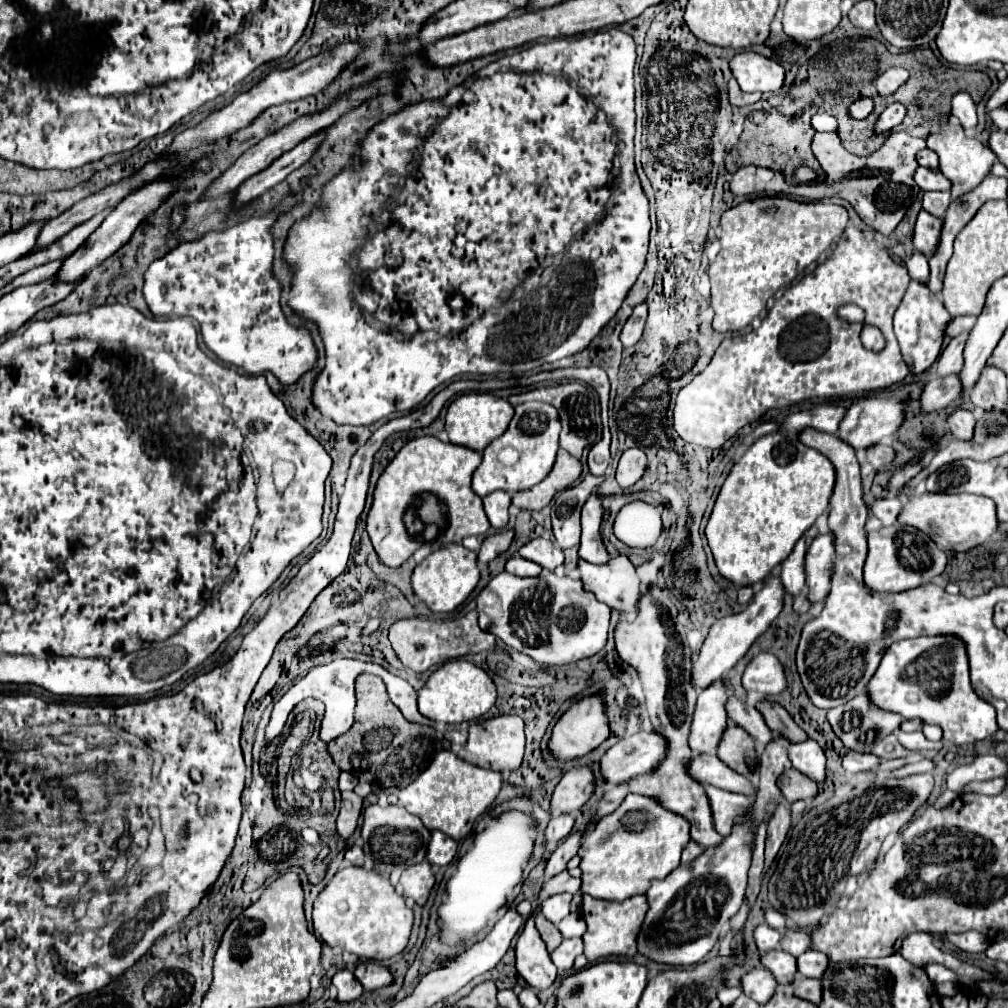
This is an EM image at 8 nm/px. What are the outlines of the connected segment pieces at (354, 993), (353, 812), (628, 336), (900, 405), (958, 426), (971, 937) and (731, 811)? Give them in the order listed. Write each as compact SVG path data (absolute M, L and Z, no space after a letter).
M339 970L333 976L333 986L337 988L337 1000L341 1000L341 1002L357 1000L363 992L363 986L357 982L355 974L349 970Z
M343 792L341 794L341 810L337 816L337 832L343 840L347 840L355 832L357 820L361 814L361 804L363 804L363 798L357 796L355 792Z
M639 304L639 306L633 310L633 314L629 316L629 320L625 322L623 332L621 332L621 342L623 342L625 348L633 346L633 344L641 338L645 320L647 320L647 304Z
M909 396L905 398L867 398L853 404L841 426L839 438L855 450L889 440L905 420Z
M955 408L949 418L949 430L955 438L961 438L961 440L969 440L973 436L973 426L975 426L975 418L969 410L963 410L963 408Z
M976 931L962 934L946 934L946 940L968 953L983 953L990 945L987 937Z
M707 786L707 798L713 814L713 826L721 836L731 832L735 816L743 814L751 804L745 794L733 794L715 786Z

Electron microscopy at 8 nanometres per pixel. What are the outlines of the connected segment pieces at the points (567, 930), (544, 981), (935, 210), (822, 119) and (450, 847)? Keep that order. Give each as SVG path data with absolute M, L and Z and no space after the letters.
M571 914L571 916L567 916L567 918L559 924L559 930L561 930L561 934L563 934L565 938L583 936L583 932L585 932L585 920L579 918L579 916L575 916L575 914Z
M527 918L527 924L517 940L517 970L519 976L537 990L547 990L557 980L557 968L553 966L547 946L541 940L533 918Z
M925 192L925 196L923 196L923 208L929 214L939 216L939 218L945 214L949 202L951 202L949 192Z
M815 114L815 116L811 118L811 124L813 124L813 128L819 130L819 132L837 130L837 120L835 120L833 116L829 116L829 114Z
M439 830L431 832L431 842L427 846L427 860L435 866L449 866L457 854L457 842Z

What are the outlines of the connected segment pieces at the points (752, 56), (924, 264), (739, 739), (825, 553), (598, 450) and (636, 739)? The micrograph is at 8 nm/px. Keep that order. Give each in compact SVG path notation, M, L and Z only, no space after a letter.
M739 52L731 58L729 68L743 92L775 92L783 86L785 70L775 60L755 52Z
M913 252L913 256L907 260L907 270L909 270L909 276L913 280L927 282L929 280L929 262L927 262L927 256L921 254L921 252Z
M727 724L721 742L717 746L717 756L735 772L739 774L749 774L747 766L745 766L745 758L753 754L753 758L757 758L757 750L755 750L755 742L753 738L749 738L749 734L745 734L745 730L741 730L735 724Z
M831 532L819 534L813 544L807 550L805 556L805 574L807 574L807 586L809 586L809 600L813 604L819 604L825 600L829 592L829 580L831 580L831 568L835 558L835 536Z
M601 438L589 452L589 470L591 474L595 476L601 476L605 474L607 470L607 464L609 464L609 444L611 444L611 438Z
M631 724L621 742L607 750L601 758L601 772L607 782L619 784L633 776L653 770L653 766L665 756L665 740L649 728Z

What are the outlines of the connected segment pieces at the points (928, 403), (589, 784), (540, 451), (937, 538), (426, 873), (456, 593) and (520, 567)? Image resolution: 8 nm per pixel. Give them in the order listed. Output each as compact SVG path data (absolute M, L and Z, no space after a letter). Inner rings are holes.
M949 374L949 376L927 382L921 396L921 404L923 404L923 412L933 412L951 404L967 408L969 394L965 394L959 374Z
M587 764L575 766L569 772L565 772L561 782L557 784L551 796L551 808L553 810L559 808L561 812L575 814L591 798L593 790L595 790L593 770Z
M523 402L515 406L515 416L505 434L493 440L483 450L483 462L473 474L473 490L483 498L495 490L505 490L509 494L515 494L519 490L527 490L539 484L553 468L555 454L559 450L559 434L561 434L561 422L555 406L547 402ZM505 448L513 448L519 454L519 460L513 464L501 462L499 454Z
M923 492L911 496L903 506L897 522L925 532L937 546L941 546L941 550L955 550L955 552L967 552L983 544L999 526L993 500L973 494L949 496L937 492Z
M421 862L415 866L409 866L403 874L401 874L401 886L403 886L403 894L413 898L419 906L425 906L431 890L435 886L435 876L431 872L431 864L429 862Z
M451 544L431 552L421 564L415 566L411 576L411 584L415 594L433 610L433 612L451 612L455 610L477 586L479 570L477 570L477 554L467 550L461 544Z
M515 556L511 560L507 560L507 566L505 570L509 574L515 574L515 576L537 576L537 564L521 558L521 556Z

